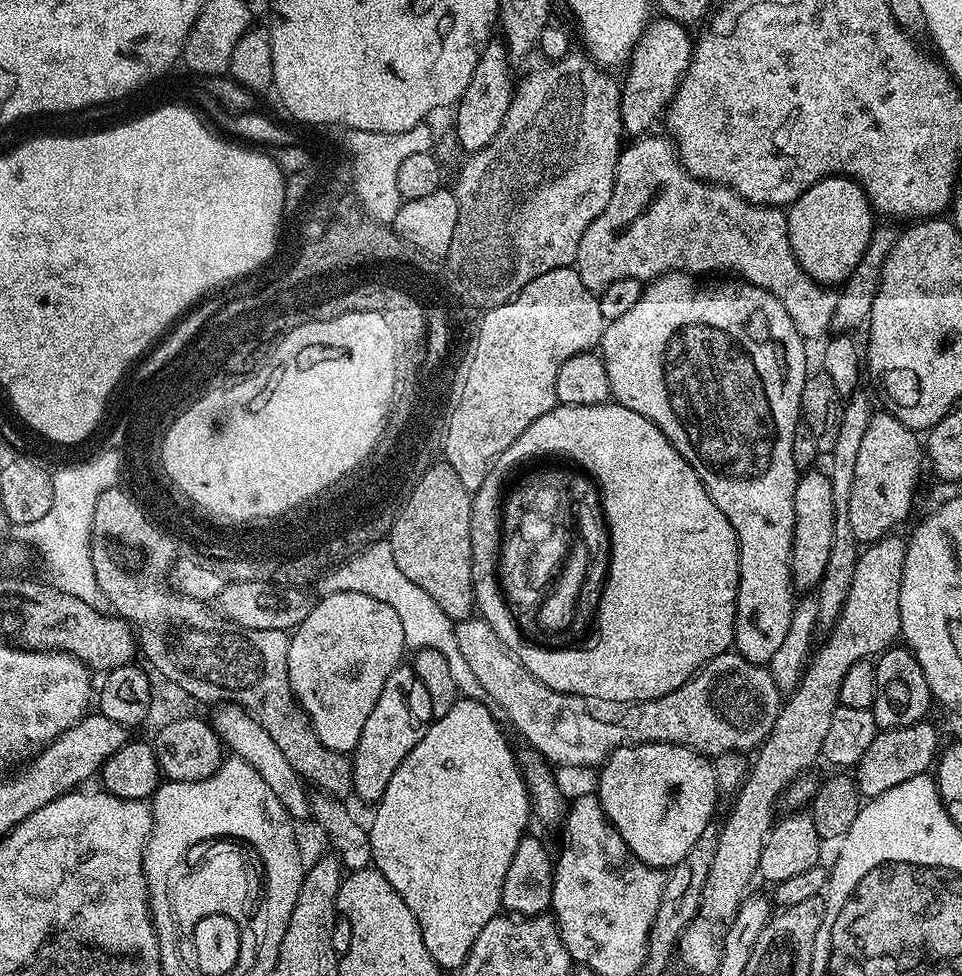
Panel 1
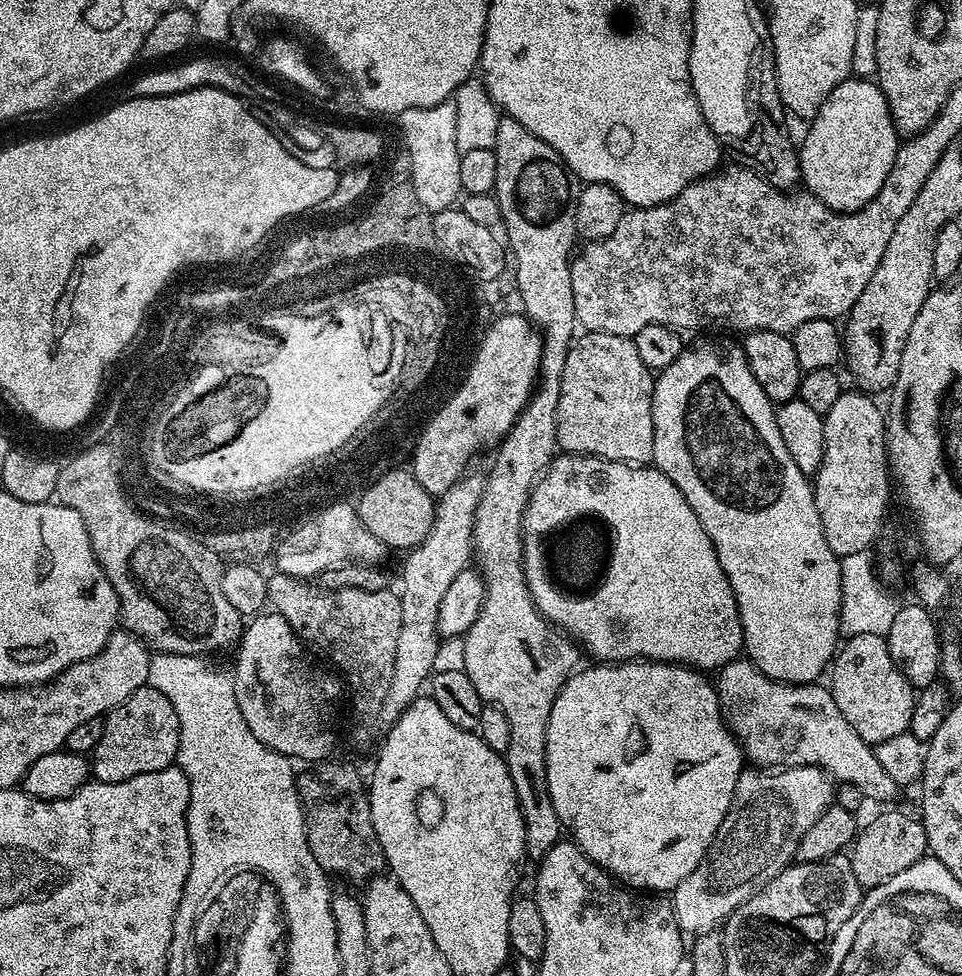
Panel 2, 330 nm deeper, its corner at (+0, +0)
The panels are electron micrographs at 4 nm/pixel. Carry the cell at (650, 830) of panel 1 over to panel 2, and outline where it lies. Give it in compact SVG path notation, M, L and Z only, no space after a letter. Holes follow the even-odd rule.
M662 660L596 662L593 665L593 668L581 667L568 677L558 698L554 698L554 710L550 710L550 722L546 730L546 782L554 814L558 814L561 825L566 826L567 835L574 843L584 849L597 866L614 874L617 881L632 890L647 890L652 894L671 893L678 882L682 882L682 878L686 878L686 874L694 871L698 862L702 862L704 854L716 840L716 831L722 826L723 817L730 810L730 802L742 771L740 745L720 717L720 703L713 681L709 677L707 680L703 671Z

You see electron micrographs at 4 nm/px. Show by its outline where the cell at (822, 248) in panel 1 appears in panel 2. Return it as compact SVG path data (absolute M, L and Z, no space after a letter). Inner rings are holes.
M849 78L837 85L833 89L832 94L825 101L824 105L818 110L817 114L807 125L808 133L804 136L804 145L799 145L798 151L800 154L800 179L803 187L811 192L813 196L820 199L827 208L833 208L836 212L857 212L858 209L864 208L870 201L876 197L878 190L882 190L882 186L886 182L886 178L890 174L890 166L894 166L894 158L898 147L898 133L892 115L888 109L886 98L882 94L880 85L868 78Z

